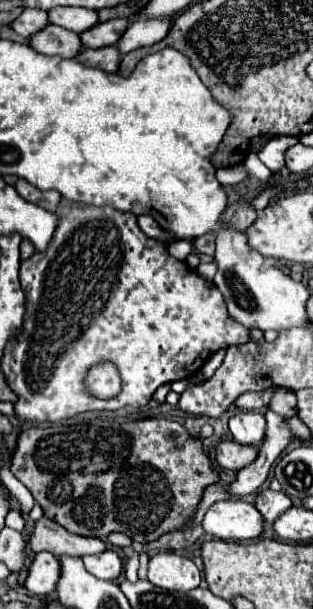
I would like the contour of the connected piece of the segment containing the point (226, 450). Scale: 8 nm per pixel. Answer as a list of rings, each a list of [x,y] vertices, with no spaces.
[[[221,442],[217,446],[217,464],[223,470],[241,470],[249,466],[257,458],[257,450],[253,446],[243,446],[237,442]]]

